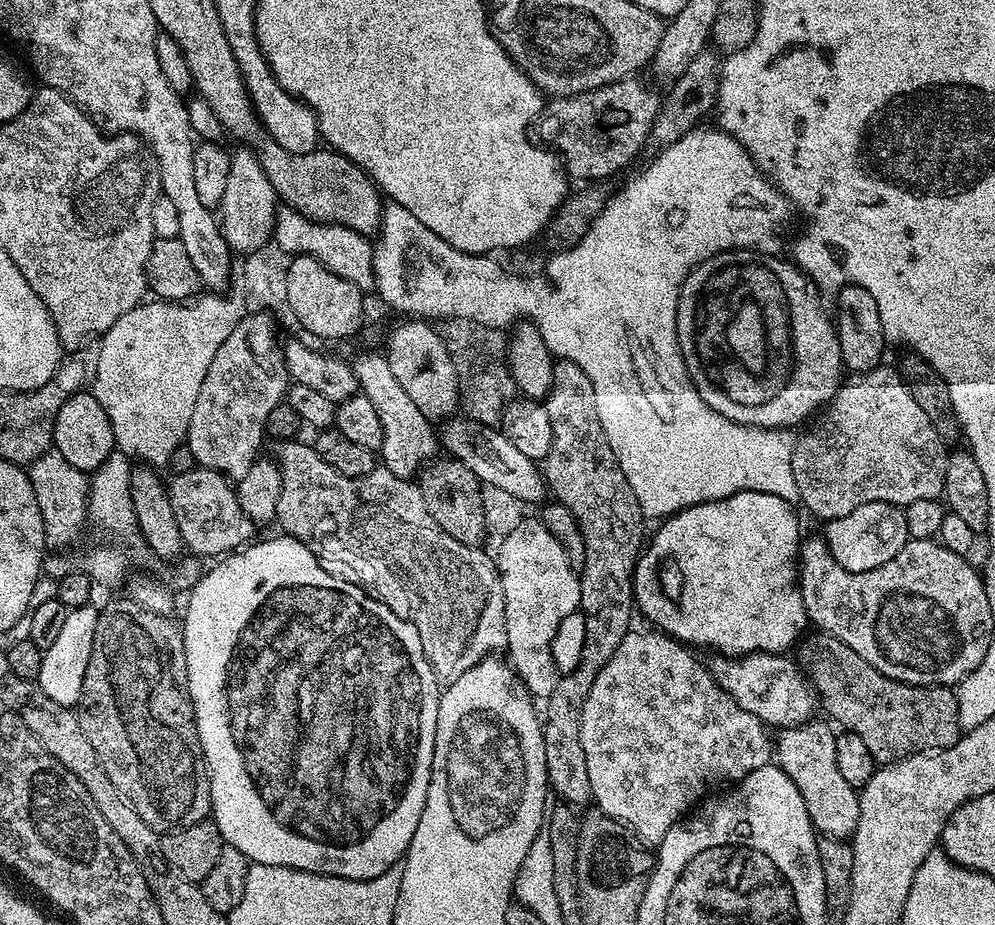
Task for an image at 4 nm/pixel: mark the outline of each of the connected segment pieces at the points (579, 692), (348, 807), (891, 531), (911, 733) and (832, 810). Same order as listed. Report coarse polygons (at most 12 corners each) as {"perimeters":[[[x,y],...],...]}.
{"perimeters":[[[556,360],[543,401],[547,487],[586,542],[584,641],[542,708],[548,787],[593,803],[582,706],[634,616],[646,517]],[[287,534],[187,593],[225,845],[403,861],[441,685]],[[866,502],[823,525],[830,554],[874,570],[909,542],[904,508]],[[816,630],[794,659],[877,765],[960,740],[951,687],[903,684]],[[819,718],[779,729],[775,763],[820,836],[847,841],[860,797]]]}

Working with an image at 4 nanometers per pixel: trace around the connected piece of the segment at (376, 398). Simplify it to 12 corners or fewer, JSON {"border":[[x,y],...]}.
{"border":[[383,355],[350,365],[382,424],[378,456],[412,480],[437,455],[433,425]]}

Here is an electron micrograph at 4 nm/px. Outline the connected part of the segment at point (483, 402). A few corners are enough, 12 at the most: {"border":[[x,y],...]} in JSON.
{"border":[[429,321],[469,417],[495,427],[518,394],[515,331]]}

